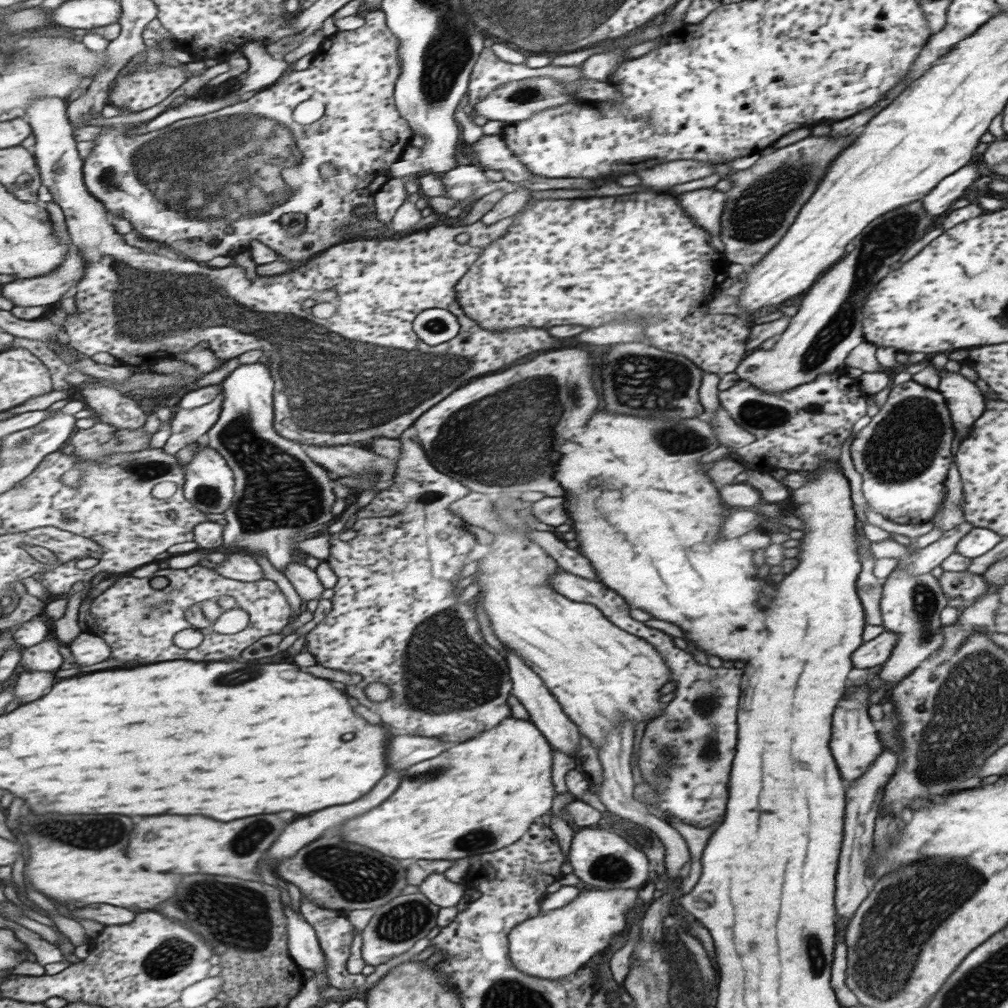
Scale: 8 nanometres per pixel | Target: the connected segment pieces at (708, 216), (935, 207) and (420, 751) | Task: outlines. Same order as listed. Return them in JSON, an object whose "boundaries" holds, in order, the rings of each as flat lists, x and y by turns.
{"boundaries":[[[699,188,676,196,685,212,698,227,704,228,710,234,709,244,714,251,723,253,724,246,718,231,720,230,720,216,726,196,724,192,713,188]],[[969,164,969,168,961,168,961,172,953,172,953,176,942,179,938,186,920,198,926,213,939,216,945,210,949,210,949,206,963,196,963,192,975,178,977,178,977,168]],[[393,736,389,742,389,766,393,770,405,770,423,760,435,758,449,750,455,743,427,736]]]}

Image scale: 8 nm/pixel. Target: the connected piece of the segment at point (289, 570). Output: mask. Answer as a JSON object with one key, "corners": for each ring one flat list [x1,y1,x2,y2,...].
{"corners":[[293,559,284,570,286,578,293,584,296,592,301,596,303,602,310,600,322,599,329,595,328,591,323,588,321,580,317,578,317,572,311,570,304,562]]}

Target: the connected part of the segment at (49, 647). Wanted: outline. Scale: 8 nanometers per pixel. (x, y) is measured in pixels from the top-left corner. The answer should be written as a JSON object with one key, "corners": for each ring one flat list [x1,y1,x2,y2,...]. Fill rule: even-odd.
{"corners":[[52,638,51,640,41,642,41,644,37,644,37,646,33,646,33,648,26,648,22,652,21,669,41,672,55,672,55,670,59,670,63,666,63,654,59,652,61,646,63,644,61,644,60,640]]}

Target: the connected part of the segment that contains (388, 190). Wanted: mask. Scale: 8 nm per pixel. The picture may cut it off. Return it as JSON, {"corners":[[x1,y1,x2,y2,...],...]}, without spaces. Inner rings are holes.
{"corners":[[412,178,392,179,380,188,376,194,377,218,385,224,391,226,391,220,396,215,397,208,401,206,410,195,405,190,405,182]]}

